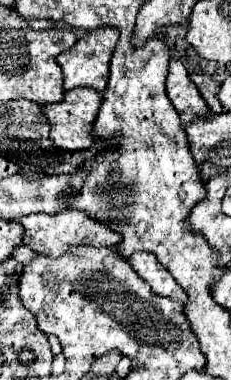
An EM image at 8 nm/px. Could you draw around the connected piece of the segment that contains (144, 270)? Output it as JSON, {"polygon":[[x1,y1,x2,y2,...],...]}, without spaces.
{"polygon":[[135,252,129,256,127,260,133,270,145,280,149,282,149,286,153,288,155,294,159,296,169,296,173,300,185,302,187,294,183,292,183,288,175,282,175,278,171,276,171,272,155,258,155,254,149,252]]}

